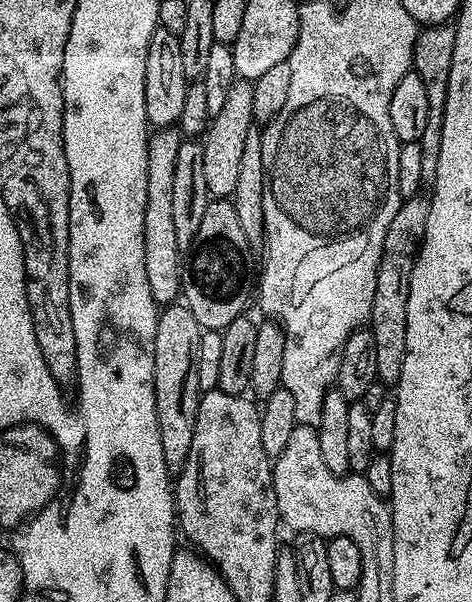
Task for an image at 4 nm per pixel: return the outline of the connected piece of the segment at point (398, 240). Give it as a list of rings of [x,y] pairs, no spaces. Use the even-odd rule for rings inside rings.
[[[452,23],[430,24],[422,27],[415,38],[413,47],[413,67],[412,71],[419,74],[420,81],[423,82],[427,90],[427,126],[423,130],[423,138],[420,146],[423,150],[423,178],[421,179],[421,191],[414,196],[404,197],[395,214],[391,218],[391,226],[387,226],[387,238],[383,238],[383,250],[381,251],[381,261],[377,267],[377,281],[375,282],[375,302],[371,306],[371,314],[368,323],[375,338],[375,370],[377,378],[386,386],[396,385],[401,378],[403,370],[403,358],[407,350],[407,294],[409,293],[409,279],[413,262],[418,252],[421,251],[421,239],[425,236],[425,223],[429,213],[430,193],[435,182],[435,170],[439,166],[439,146],[443,138],[443,114],[445,113],[445,103],[447,102],[447,86],[449,85],[449,75],[451,74],[451,54],[455,54],[455,27]]]

